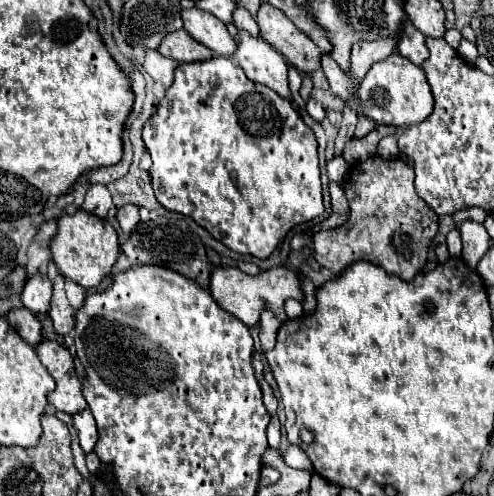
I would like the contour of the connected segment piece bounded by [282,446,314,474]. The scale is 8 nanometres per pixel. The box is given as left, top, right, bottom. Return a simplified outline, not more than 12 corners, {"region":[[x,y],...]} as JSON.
{"region":[[298,446],[284,452],[284,462],[290,468],[314,474],[310,458]]}

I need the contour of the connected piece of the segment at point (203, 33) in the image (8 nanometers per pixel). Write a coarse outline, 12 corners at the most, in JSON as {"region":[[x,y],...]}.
{"region":[[198,8],[182,10],[184,30],[222,56],[234,52],[224,22]]}

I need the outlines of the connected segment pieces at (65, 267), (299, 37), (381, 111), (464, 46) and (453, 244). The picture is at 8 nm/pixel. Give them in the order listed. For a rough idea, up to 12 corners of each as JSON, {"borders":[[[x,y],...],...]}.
{"borders":[[[82,208],[50,240],[64,278],[96,288],[120,254],[116,228]],[[262,2],[260,36],[302,74],[322,52],[282,10]],[[398,52],[358,86],[362,116],[406,128],[432,114],[420,66]],[[464,40],[458,46],[458,54],[468,62],[476,64],[476,44]],[[458,228],[448,232],[450,256],[460,258],[462,242]]]}

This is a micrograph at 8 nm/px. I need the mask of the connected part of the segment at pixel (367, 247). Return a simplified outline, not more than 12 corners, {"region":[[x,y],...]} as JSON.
{"region":[[372,156],[350,168],[344,226],[314,234],[332,274],[358,260],[412,280],[436,212],[414,168]]}

